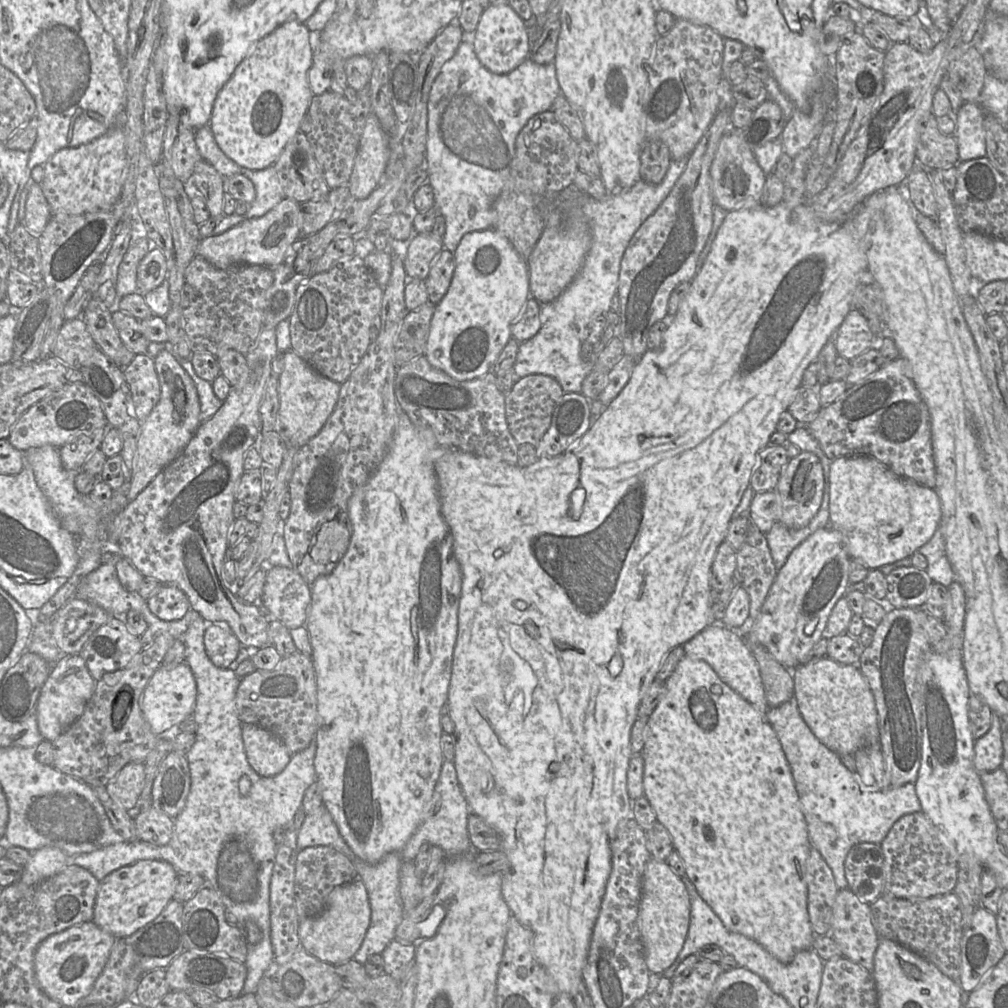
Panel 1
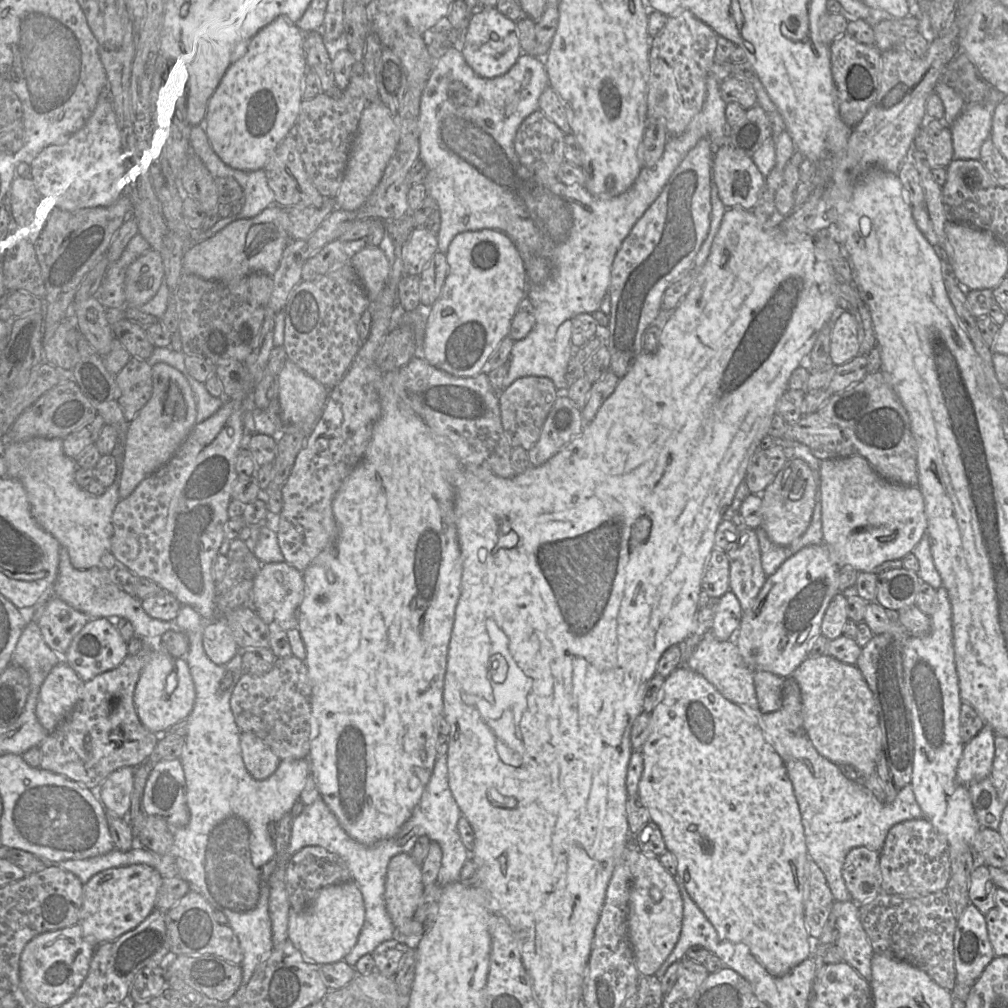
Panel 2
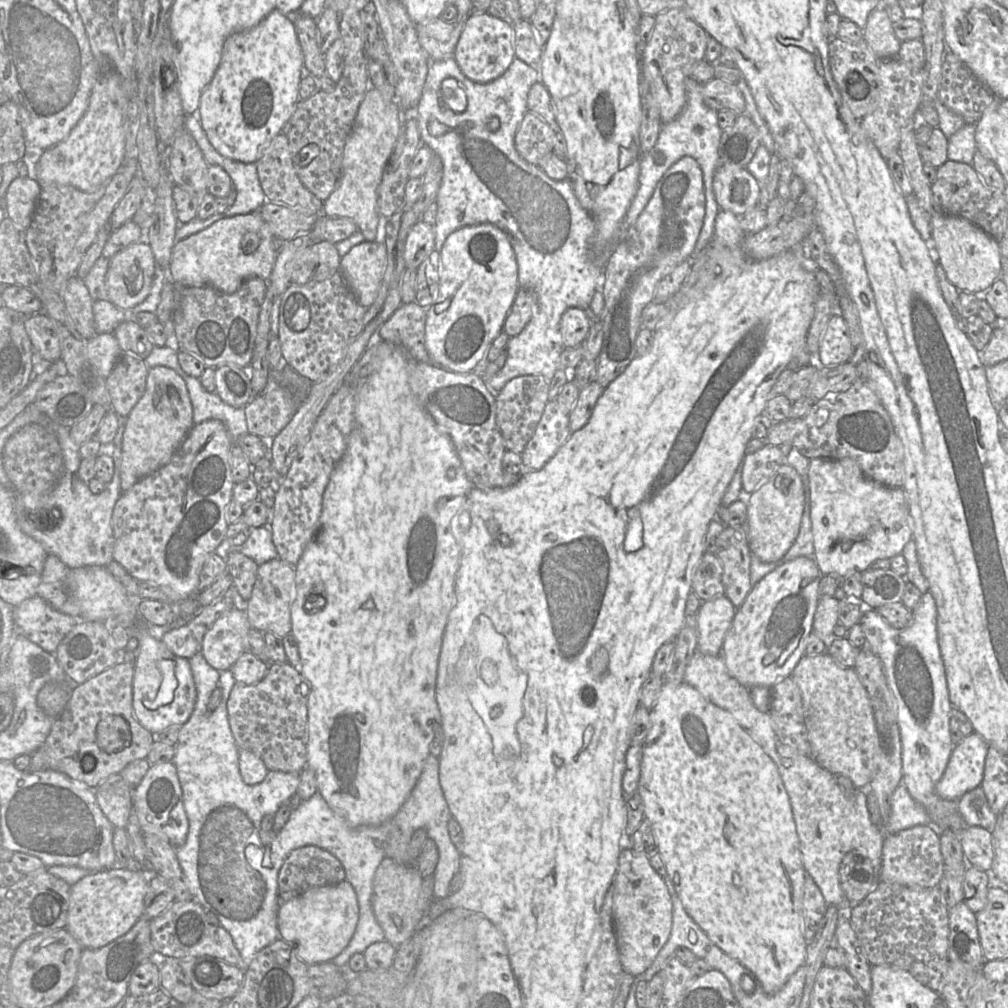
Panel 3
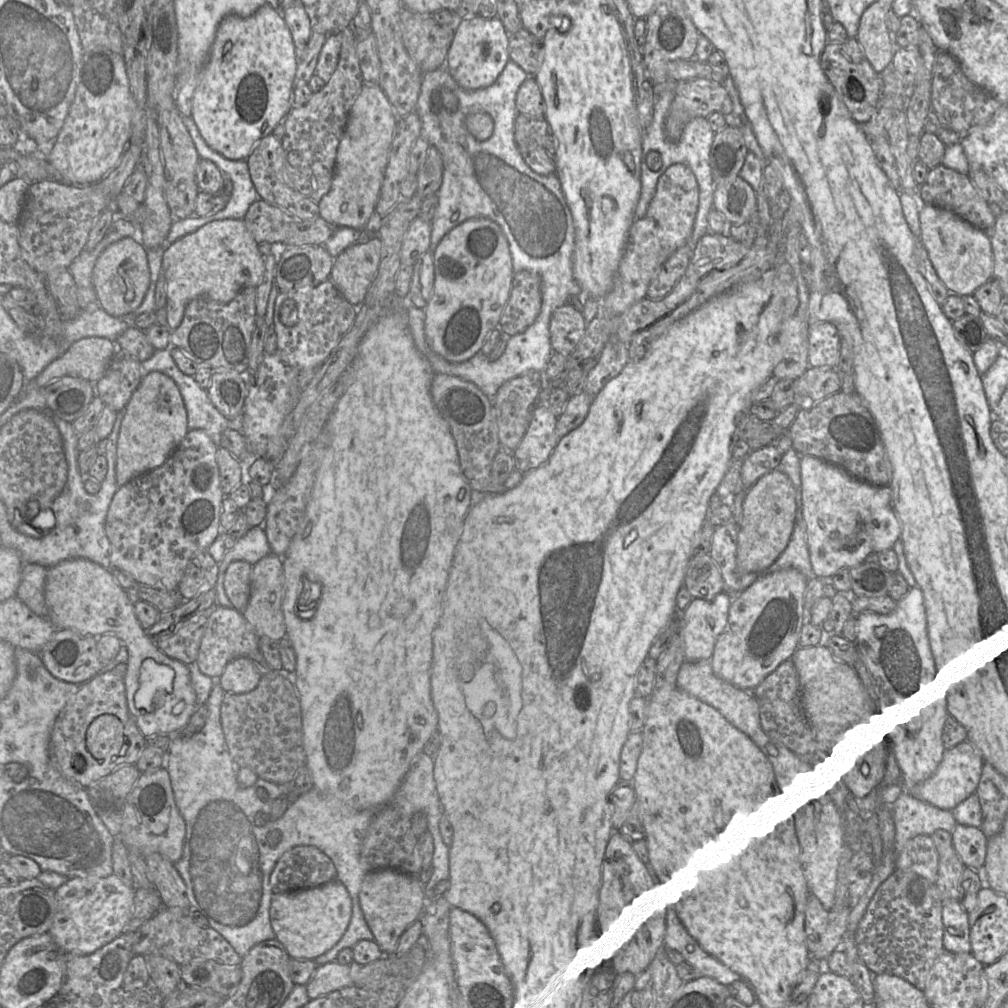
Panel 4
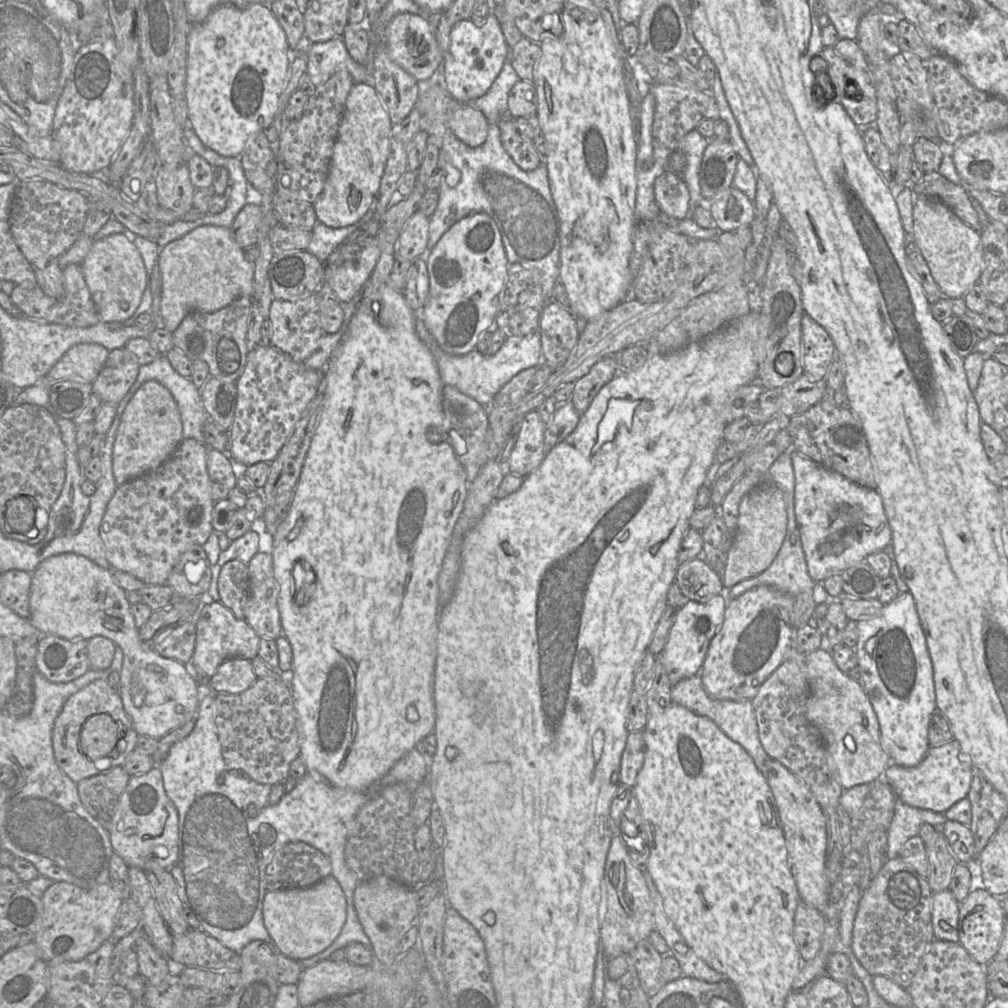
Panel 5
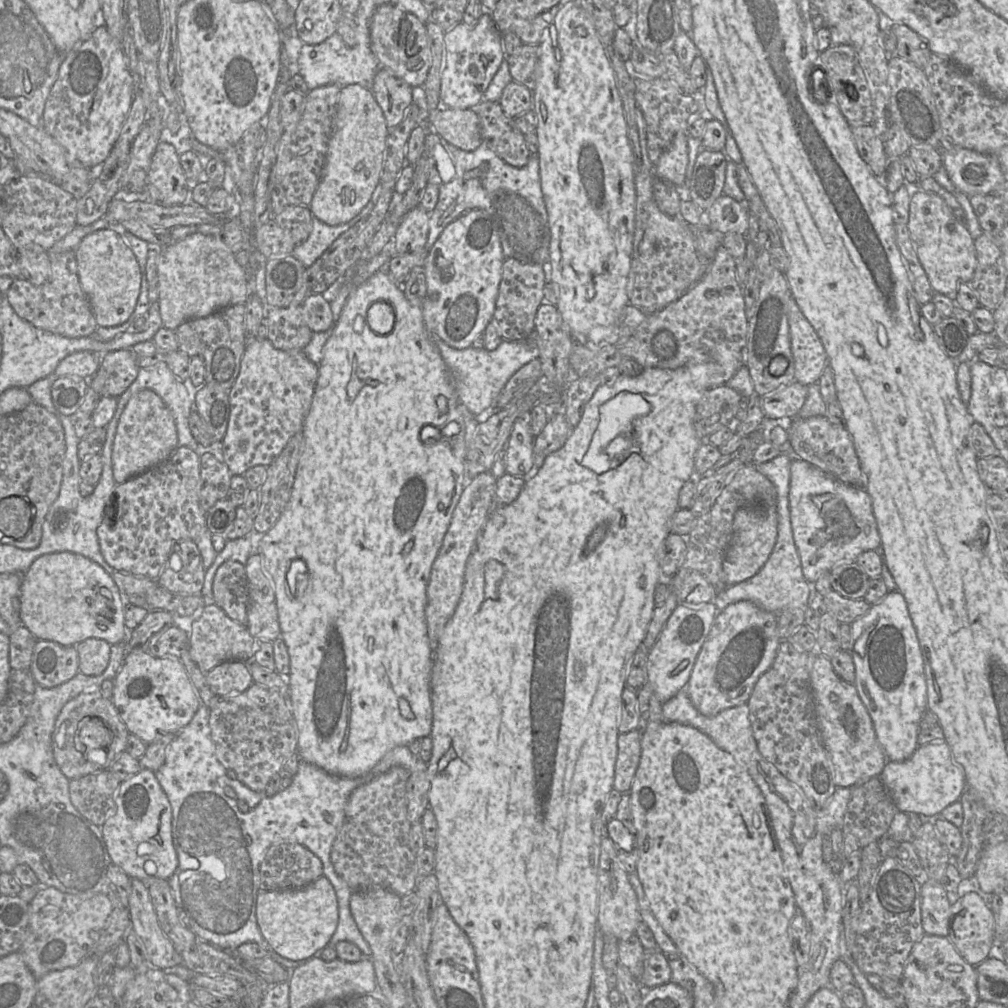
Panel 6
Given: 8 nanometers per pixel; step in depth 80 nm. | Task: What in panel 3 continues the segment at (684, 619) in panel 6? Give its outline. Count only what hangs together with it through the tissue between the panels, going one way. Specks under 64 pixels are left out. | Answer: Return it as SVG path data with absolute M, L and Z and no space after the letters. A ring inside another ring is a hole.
M724 594L701 604L696 613L699 632L697 651L711 656L721 655L736 611L737 608Z

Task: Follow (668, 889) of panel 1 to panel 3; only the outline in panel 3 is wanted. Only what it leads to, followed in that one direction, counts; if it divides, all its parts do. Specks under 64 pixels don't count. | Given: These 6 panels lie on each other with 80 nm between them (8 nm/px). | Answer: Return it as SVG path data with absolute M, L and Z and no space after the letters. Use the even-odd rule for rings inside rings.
M629 838L621 849L612 882L613 924L623 969L637 976L654 962L672 928L672 900L665 880L652 868L649 857L631 848Z

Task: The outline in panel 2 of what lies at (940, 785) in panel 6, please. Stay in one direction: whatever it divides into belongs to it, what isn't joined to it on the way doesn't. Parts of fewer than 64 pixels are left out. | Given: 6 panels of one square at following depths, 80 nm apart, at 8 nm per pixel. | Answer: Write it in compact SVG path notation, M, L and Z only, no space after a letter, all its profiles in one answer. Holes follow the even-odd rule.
M984 725L976 736L965 743L956 772L959 784L969 786L990 776L995 754L994 740L993 728Z

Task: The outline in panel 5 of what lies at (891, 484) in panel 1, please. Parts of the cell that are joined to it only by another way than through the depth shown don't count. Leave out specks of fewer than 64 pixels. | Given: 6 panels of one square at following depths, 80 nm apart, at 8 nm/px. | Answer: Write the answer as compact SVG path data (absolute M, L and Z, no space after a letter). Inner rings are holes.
M791 449L790 452L795 477L794 512L800 529L808 573L815 582L822 583L831 575L841 574L863 561L869 554L882 551L892 544L892 529L882 496L875 487L861 486L795 450Z

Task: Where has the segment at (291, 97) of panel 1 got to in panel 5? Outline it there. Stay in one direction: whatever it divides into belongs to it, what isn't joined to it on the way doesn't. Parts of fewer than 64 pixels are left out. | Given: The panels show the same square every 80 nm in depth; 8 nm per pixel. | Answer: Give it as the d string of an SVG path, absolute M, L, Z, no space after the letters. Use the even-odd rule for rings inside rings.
M254 2L243 7L237 7L230 3L224 3L217 6L203 23L193 26L190 29L187 36L187 45L188 55L184 96L188 107L189 124L201 142L210 149L223 156L239 157L249 138L256 132L263 131L271 126L278 116L280 109L280 96L287 78L290 54L292 51L288 45L286 34L271 11L269 4Z

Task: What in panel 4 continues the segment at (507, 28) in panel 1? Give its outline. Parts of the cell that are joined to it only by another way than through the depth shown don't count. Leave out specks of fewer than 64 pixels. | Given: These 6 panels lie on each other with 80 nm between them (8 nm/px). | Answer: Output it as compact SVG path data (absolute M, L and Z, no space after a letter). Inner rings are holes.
M479 15L462 18L455 30L454 39L443 66L463 89L473 91L487 88L496 81L510 59L509 40L510 35L497 16L491 19Z

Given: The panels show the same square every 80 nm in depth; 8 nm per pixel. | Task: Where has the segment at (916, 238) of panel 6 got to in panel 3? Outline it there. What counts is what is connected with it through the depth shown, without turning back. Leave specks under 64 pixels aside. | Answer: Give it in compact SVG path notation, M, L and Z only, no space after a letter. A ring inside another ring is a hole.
M934 213L931 216L932 239L929 245L938 257L947 279L960 291L985 293L1002 274L1003 259L999 243L966 219Z

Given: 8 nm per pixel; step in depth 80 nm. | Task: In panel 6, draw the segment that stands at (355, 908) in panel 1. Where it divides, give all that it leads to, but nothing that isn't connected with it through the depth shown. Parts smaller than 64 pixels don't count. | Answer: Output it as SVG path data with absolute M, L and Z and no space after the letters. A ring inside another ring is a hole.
M322 875L301 888L260 889L256 918L262 936L274 953L292 961L309 960L329 944L337 928L339 912L334 887Z

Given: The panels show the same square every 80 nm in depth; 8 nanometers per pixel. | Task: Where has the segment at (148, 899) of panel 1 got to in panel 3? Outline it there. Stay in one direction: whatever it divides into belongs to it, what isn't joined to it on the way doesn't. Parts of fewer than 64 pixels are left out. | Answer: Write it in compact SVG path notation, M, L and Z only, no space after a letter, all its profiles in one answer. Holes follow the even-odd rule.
M113 868L91 873L71 887L66 929L83 949L98 949L129 932L141 918L150 873Z

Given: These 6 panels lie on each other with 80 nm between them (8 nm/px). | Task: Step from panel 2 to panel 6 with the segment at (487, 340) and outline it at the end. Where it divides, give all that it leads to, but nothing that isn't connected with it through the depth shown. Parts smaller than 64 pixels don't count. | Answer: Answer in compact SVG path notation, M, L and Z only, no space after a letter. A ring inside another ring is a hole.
M472 209L451 222L429 249L424 260L427 292L422 315L429 333L456 349L471 347L473 340L491 322L502 276L504 255L499 235L490 216L483 210Z

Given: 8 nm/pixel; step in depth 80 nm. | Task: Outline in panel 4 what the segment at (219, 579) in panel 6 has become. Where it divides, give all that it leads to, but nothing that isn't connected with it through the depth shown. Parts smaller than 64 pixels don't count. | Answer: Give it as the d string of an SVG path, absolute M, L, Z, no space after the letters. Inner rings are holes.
M244 560L233 561L226 569L224 591L233 609L242 613L251 595L252 565Z

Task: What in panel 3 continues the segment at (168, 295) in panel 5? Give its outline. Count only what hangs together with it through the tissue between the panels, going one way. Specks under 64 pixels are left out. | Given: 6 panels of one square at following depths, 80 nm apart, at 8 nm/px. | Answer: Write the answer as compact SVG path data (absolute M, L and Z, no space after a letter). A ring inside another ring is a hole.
M259 211L227 217L174 244L170 276L178 286L211 286L231 294L248 278L270 278L281 242L273 237Z

